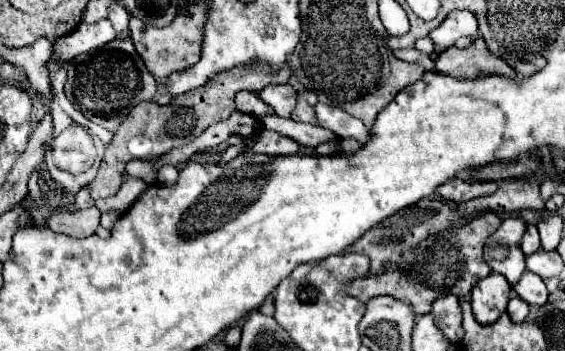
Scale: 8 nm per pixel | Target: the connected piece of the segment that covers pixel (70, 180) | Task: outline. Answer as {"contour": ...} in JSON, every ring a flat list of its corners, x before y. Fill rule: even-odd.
{"contour":[[50,153,46,155,46,165,48,165,48,173,50,173,50,177,60,185,60,189,64,191,64,193,68,193,68,195,76,195,82,187,86,187,92,179,94,179,94,175,96,175,96,167,92,167,90,171,86,171,86,173,80,173,80,175,70,175,70,173,66,173,66,171,60,171,54,163,52,163,52,157,50,157]]}

